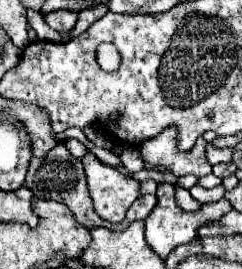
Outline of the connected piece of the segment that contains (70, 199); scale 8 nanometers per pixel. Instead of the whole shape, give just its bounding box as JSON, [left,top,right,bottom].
[26,142,156,230]

